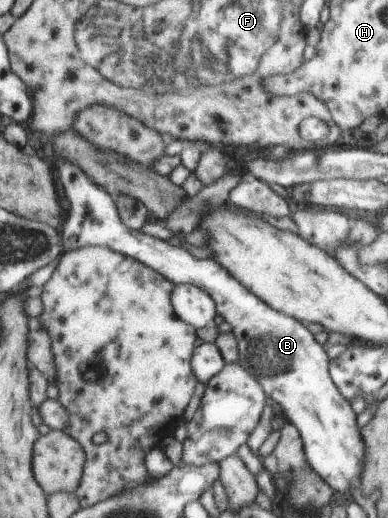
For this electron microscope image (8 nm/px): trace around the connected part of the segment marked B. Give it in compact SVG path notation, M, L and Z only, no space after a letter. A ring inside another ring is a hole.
M56 155L49 156L51 163L57 169L57 178L60 188L63 189L64 201L66 201L67 222L63 226L62 238L64 250L72 251L88 246L102 246L120 252L128 257L133 257L139 262L145 263L159 274L165 275L169 282L175 286L181 284L191 284L206 291L216 301L217 314L231 326L230 333L235 337L239 356L237 363L239 366L252 371L253 375L264 387L265 394L281 408L284 418L288 423L293 424L299 431L300 438L303 440L304 456L307 462L319 477L328 483L329 488L335 492L345 492L351 488L351 480L359 476L361 468L361 458L363 458L363 444L359 438L359 432L355 428L355 414L351 412L349 404L345 402L344 396L337 390L328 371L328 358L325 348L317 343L313 335L301 323L281 311L276 311L257 298L248 288L241 286L217 262L210 258L193 258L187 250L180 246L171 246L165 240L153 238L149 234L143 234L142 230L131 230L121 220L120 210L117 208L116 199L109 191L105 190L100 183L93 182L89 175L81 170L80 166L75 166L72 162L67 162Z

